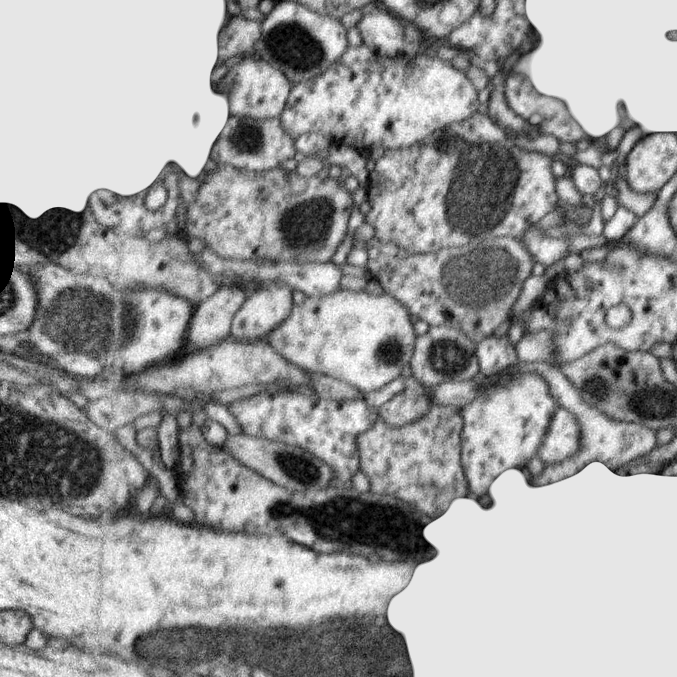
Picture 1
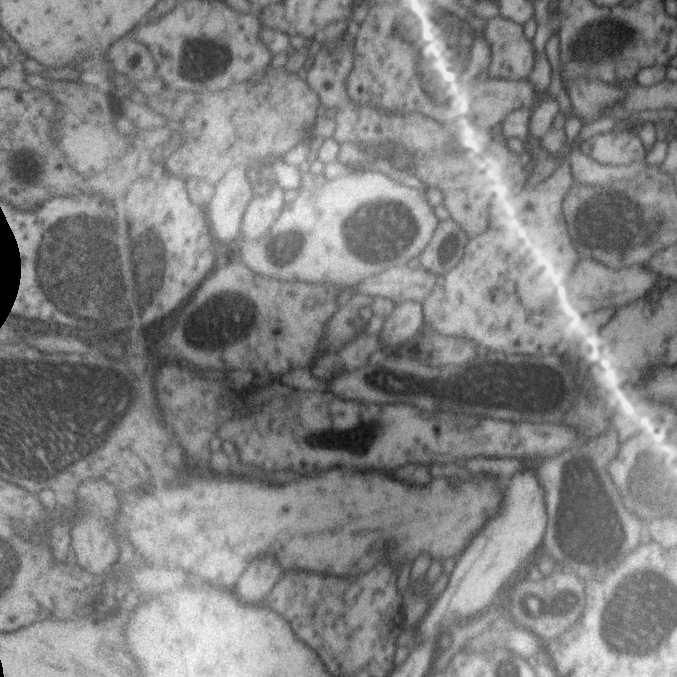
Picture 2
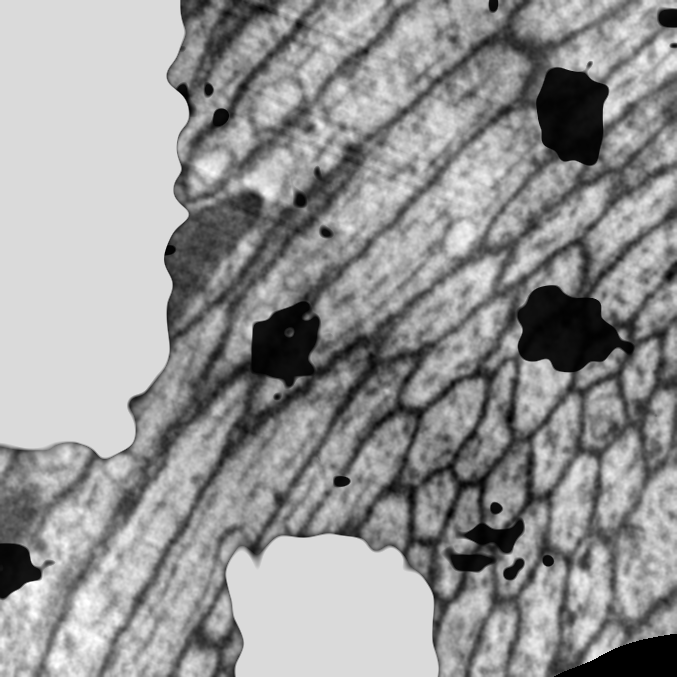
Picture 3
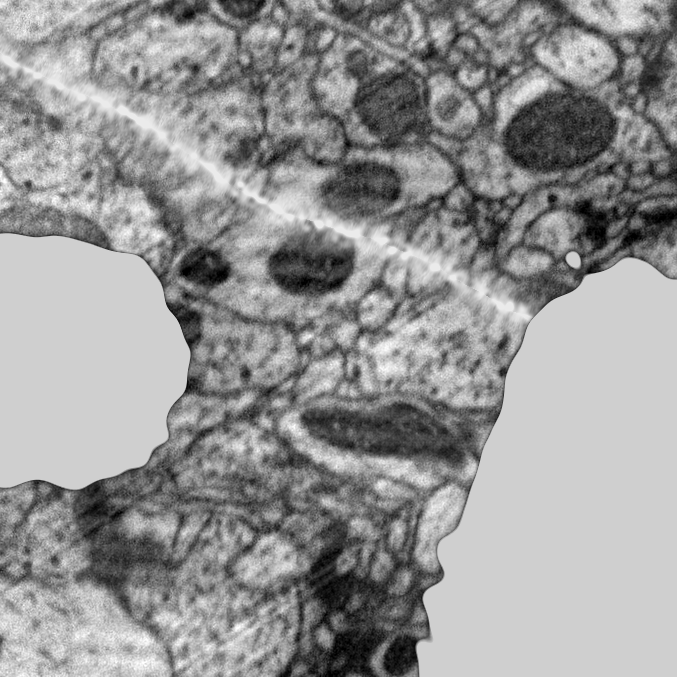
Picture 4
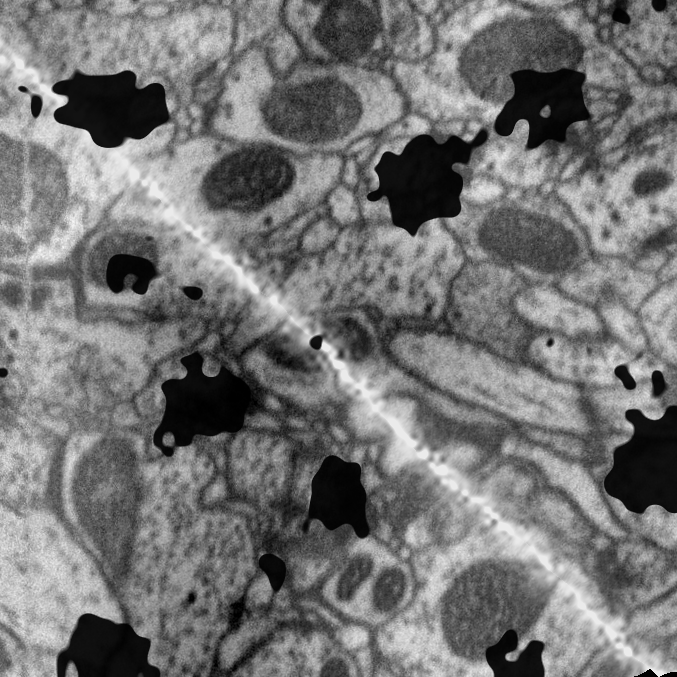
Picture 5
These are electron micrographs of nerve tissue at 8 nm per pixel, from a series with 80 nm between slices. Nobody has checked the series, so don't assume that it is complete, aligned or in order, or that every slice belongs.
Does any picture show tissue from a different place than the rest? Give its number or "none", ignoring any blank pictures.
3

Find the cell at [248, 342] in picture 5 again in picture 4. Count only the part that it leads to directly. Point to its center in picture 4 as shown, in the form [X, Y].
[323, 376]

